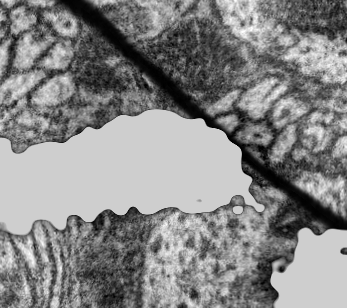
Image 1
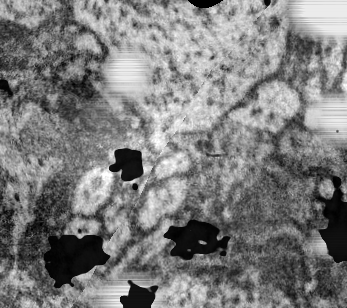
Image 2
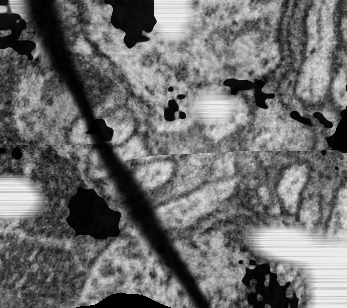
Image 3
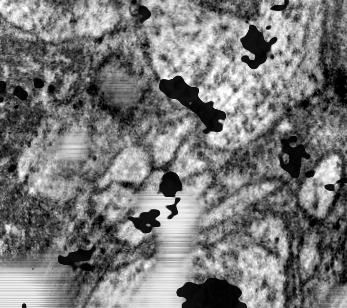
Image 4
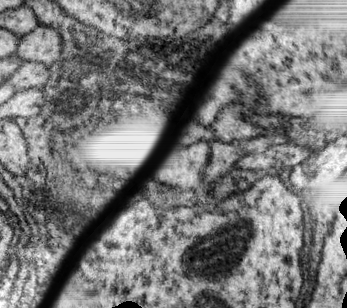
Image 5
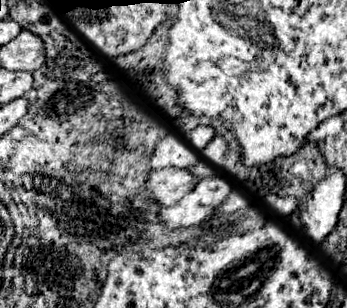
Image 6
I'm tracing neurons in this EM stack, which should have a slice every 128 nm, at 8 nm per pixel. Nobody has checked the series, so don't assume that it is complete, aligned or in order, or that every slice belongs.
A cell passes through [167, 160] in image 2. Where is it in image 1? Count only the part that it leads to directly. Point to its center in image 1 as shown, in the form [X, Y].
[265, 92]

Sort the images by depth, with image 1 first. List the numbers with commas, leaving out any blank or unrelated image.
1, 5, 6, 4, 3, 2

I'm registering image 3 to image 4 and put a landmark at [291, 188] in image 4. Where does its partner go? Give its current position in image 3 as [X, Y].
[271, 172]

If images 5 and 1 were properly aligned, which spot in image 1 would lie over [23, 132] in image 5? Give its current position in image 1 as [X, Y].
[38, 125]

